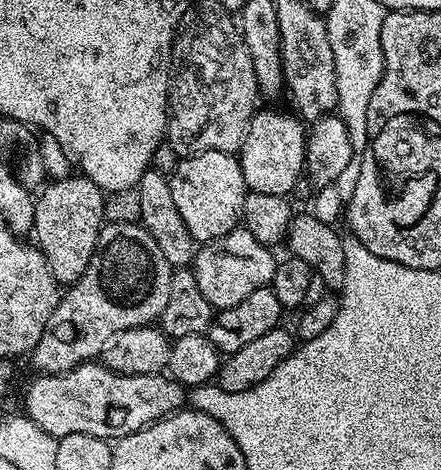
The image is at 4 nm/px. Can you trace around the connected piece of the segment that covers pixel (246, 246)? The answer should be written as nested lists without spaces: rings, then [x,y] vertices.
[[[238,226],[221,240],[202,243],[194,251],[191,271],[212,308],[220,310],[239,306],[247,294],[255,294],[255,290],[272,285],[279,263],[273,252],[270,245],[260,244],[244,226]]]

